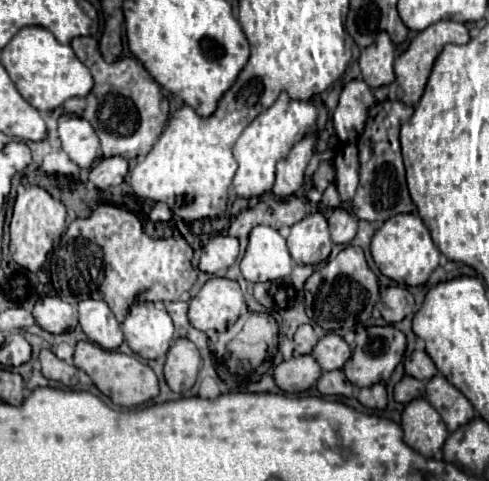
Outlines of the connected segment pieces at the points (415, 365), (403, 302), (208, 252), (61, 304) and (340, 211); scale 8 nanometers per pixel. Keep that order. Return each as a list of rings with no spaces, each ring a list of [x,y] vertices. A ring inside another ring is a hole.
[[[414,350],[412,356],[404,360],[404,368],[408,376],[414,376],[418,380],[430,380],[438,374],[432,358],[424,350]]]
[[[392,286],[392,288],[386,288],[382,292],[380,314],[388,324],[400,322],[412,310],[414,310],[414,296],[406,288]]]
[[[214,236],[202,250],[198,268],[208,274],[222,274],[238,258],[238,240],[234,236]]]
[[[58,295],[40,297],[34,305],[32,314],[36,324],[52,334],[62,334],[78,326],[76,308],[64,302]]]
[[[336,208],[330,214],[328,224],[330,224],[330,236],[336,244],[348,244],[356,236],[356,230],[358,230],[356,216],[346,212],[344,208]]]

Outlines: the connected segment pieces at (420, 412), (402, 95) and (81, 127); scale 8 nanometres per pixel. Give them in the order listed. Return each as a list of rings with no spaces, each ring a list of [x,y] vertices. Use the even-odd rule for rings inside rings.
[[[414,398],[402,412],[404,442],[424,456],[434,456],[446,442],[448,430],[426,398]]]
[[[440,20],[440,22],[434,22],[430,24],[426,30],[420,30],[410,46],[394,60],[394,74],[396,74],[396,80],[388,86],[382,86],[376,96],[382,96],[386,100],[400,100],[408,106],[414,106],[422,92],[424,92],[424,86],[428,82],[428,76],[430,76],[430,70],[432,70],[432,64],[436,60],[436,56],[440,54],[440,50],[444,48],[444,44],[466,44],[470,40],[470,32],[468,32],[468,26],[466,24],[458,24],[454,20]]]
[[[60,114],[58,116],[58,136],[62,142],[62,150],[82,168],[92,166],[98,156],[98,136],[88,120],[78,118],[74,114]]]

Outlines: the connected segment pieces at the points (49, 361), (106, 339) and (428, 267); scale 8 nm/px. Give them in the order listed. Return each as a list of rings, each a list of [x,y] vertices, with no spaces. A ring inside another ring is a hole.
[[[42,350],[40,352],[40,364],[42,364],[42,374],[48,380],[62,382],[64,386],[72,386],[76,382],[78,368],[72,364],[66,364],[64,360],[56,358],[52,350]]]
[[[84,300],[78,304],[80,326],[84,334],[104,350],[116,350],[122,344],[122,330],[104,300]]]
[[[398,214],[386,220],[380,226],[380,230],[376,230],[370,250],[380,272],[402,286],[424,284],[434,272],[434,268],[438,266],[438,258],[440,258],[440,252],[434,246],[430,232],[418,214]]]

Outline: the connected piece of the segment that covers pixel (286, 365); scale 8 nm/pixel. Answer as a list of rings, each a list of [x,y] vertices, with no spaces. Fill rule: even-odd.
[[[310,354],[292,356],[290,360],[284,360],[274,368],[276,384],[290,394],[308,390],[318,380],[320,374],[322,374],[322,368]]]

